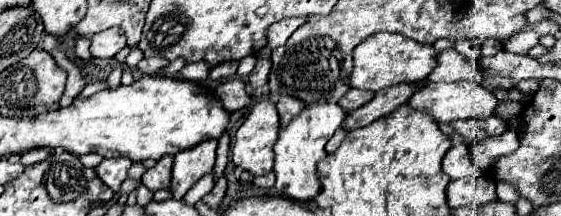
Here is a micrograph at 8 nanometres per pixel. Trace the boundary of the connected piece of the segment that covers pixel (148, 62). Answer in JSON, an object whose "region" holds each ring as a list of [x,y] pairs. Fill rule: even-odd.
{"region":[[[154,57],[154,59],[142,59],[138,65],[136,65],[136,71],[140,73],[146,73],[146,75],[156,75],[158,69],[162,69],[166,63],[166,59],[162,57]]]}

